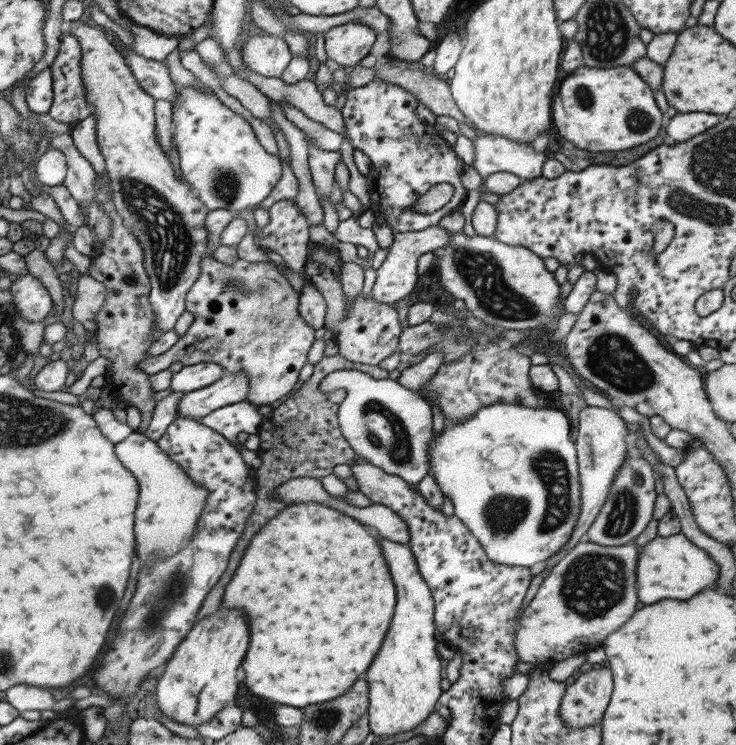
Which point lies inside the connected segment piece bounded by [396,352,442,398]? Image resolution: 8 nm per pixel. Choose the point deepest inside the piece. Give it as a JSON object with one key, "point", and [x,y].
{"point":[414,377]}

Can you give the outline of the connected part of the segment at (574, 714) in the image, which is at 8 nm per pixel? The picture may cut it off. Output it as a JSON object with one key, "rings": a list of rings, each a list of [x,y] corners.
{"rings":[[[609,667],[576,674],[573,683],[563,691],[559,719],[569,728],[583,728],[600,723],[611,691],[612,672]]]}

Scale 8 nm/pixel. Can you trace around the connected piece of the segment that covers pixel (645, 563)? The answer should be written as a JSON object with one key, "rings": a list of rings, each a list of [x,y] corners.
{"rings":[[[683,533],[662,537],[657,535],[640,546],[637,553],[635,565],[635,589],[637,590],[638,602],[643,605],[651,605],[657,601],[669,600],[689,600],[701,590],[717,589],[718,568],[714,560],[701,548],[697,548],[689,542]]]}

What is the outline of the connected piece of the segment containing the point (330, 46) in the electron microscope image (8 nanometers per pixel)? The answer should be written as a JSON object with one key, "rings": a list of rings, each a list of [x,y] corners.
{"rings":[[[344,22],[324,32],[326,58],[349,68],[368,54],[375,42],[376,32],[356,22]]]}

